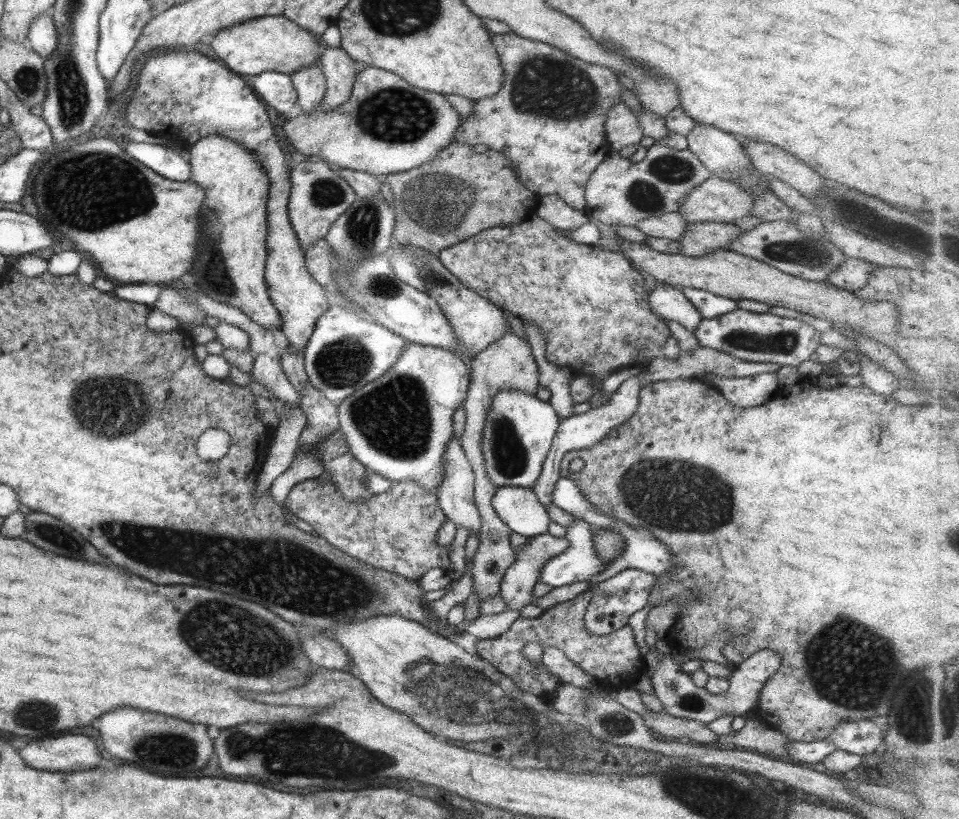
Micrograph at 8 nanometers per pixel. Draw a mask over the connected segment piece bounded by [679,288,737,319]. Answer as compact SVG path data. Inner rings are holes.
M680 288L679 290L691 306L697 309L702 319L715 318L730 310L737 309L737 302L715 296L715 294L710 294L705 290L695 288Z

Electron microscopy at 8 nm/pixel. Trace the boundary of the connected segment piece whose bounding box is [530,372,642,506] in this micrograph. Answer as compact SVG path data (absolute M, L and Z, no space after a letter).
M637 373L623 380L619 387L612 393L608 403L595 409L589 409L583 414L575 414L569 417L561 418L557 425L555 434L553 435L549 450L542 462L541 472L530 486L535 493L537 500L543 505L551 503L551 491L553 490L557 470L560 467L560 460L563 454L568 450L581 450L595 444L603 435L613 426L617 426L620 422L627 420L635 410L637 410L638 389L642 387L642 374Z

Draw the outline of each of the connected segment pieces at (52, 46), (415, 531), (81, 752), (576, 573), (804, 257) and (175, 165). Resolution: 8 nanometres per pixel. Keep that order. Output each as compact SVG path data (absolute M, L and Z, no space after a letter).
M42 12L36 16L27 31L27 46L35 51L42 59L48 58L56 49L58 38L50 12Z
M309 479L299 481L289 490L284 507L291 512L297 519L307 522L313 529L313 534L321 537L331 547L339 549L348 554L351 558L368 564L373 568L379 568L387 572L392 572L408 578L409 580L419 581L421 576L429 568L441 568L447 571L449 568L449 553L447 548L439 546L435 542L437 530L446 516L442 513L436 501L436 494L420 487L419 483L411 479L391 481L389 488L381 494L371 495L370 499L360 503L345 500L336 486L329 481L322 483L319 479Z
M79 734L27 744L23 750L19 750L19 754L23 760L27 760L27 764L31 764L31 768L45 772L67 773L101 766L96 744Z
M579 517L572 519L563 535L565 550L541 566L536 582L551 588L561 588L571 582L586 581L609 564L600 560L593 549L590 524Z
M791 219L786 221L763 221L752 229L741 232L739 238L728 244L729 251L768 264L790 276L807 281L827 281L829 274L835 272L846 256L830 243L828 235L816 235L802 231Z
M133 142L124 152L167 180L175 182L190 180L190 166L187 158L163 145Z

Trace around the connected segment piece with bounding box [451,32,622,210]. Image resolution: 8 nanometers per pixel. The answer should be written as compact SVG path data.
M515 33L491 34L491 40L501 63L504 81L493 96L473 100L471 114L460 117L451 143L484 144L492 151L504 154L523 186L537 197L556 194L571 208L583 209L586 182L611 151L604 122L610 106L621 101L621 83L607 68L583 62L548 44L524 39Z

